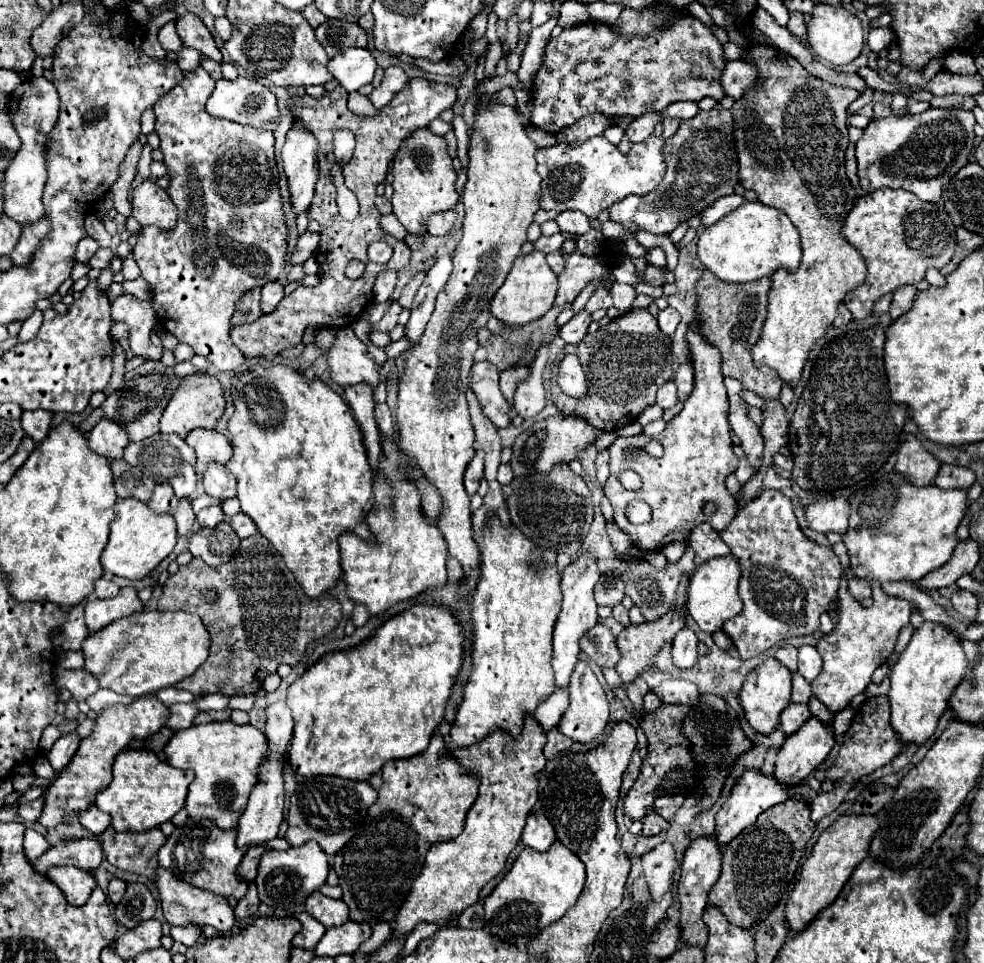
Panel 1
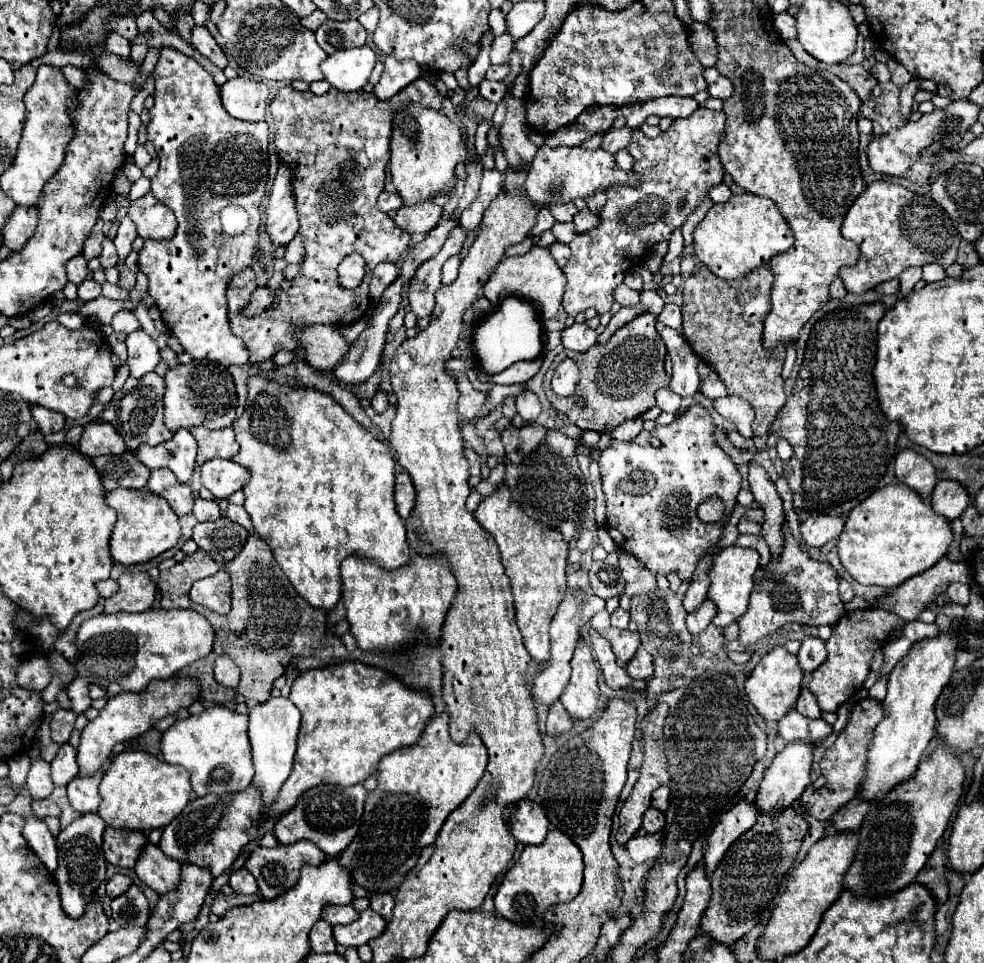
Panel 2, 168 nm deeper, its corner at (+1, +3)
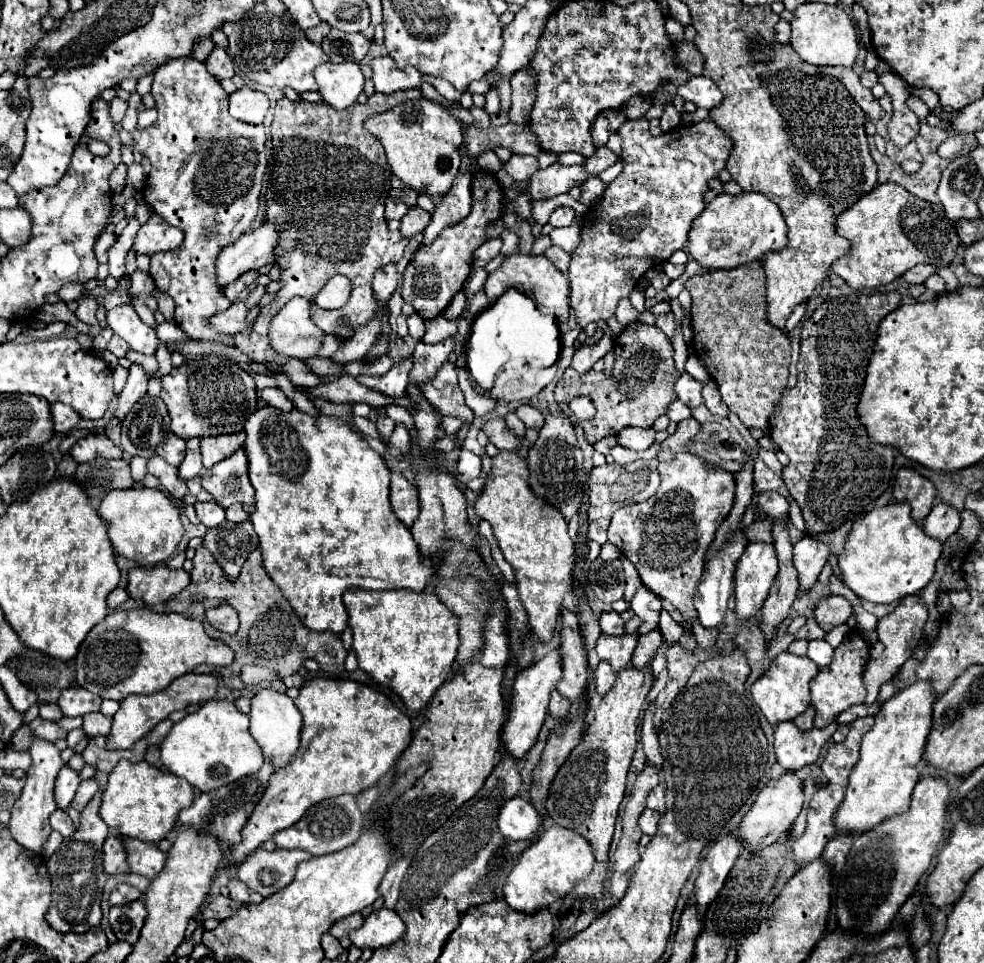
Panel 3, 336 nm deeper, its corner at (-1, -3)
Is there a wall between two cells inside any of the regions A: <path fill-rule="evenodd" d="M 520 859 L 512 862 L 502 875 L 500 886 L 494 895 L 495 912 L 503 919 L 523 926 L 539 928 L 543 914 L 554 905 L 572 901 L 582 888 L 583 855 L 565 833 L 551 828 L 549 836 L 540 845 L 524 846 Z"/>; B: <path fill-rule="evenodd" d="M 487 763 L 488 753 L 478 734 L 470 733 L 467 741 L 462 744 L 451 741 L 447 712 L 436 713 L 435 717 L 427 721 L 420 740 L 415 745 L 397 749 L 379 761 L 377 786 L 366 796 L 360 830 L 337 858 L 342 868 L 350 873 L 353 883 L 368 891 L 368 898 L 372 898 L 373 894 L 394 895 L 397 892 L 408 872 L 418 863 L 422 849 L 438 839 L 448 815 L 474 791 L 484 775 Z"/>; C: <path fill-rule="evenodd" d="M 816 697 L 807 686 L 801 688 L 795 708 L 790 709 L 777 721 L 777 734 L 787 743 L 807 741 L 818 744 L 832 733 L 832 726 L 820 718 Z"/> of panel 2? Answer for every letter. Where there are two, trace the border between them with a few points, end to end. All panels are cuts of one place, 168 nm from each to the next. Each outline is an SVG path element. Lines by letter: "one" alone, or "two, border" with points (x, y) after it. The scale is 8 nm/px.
A: one
B: one
C: two, border (794, 708), (802, 714), (819, 718)

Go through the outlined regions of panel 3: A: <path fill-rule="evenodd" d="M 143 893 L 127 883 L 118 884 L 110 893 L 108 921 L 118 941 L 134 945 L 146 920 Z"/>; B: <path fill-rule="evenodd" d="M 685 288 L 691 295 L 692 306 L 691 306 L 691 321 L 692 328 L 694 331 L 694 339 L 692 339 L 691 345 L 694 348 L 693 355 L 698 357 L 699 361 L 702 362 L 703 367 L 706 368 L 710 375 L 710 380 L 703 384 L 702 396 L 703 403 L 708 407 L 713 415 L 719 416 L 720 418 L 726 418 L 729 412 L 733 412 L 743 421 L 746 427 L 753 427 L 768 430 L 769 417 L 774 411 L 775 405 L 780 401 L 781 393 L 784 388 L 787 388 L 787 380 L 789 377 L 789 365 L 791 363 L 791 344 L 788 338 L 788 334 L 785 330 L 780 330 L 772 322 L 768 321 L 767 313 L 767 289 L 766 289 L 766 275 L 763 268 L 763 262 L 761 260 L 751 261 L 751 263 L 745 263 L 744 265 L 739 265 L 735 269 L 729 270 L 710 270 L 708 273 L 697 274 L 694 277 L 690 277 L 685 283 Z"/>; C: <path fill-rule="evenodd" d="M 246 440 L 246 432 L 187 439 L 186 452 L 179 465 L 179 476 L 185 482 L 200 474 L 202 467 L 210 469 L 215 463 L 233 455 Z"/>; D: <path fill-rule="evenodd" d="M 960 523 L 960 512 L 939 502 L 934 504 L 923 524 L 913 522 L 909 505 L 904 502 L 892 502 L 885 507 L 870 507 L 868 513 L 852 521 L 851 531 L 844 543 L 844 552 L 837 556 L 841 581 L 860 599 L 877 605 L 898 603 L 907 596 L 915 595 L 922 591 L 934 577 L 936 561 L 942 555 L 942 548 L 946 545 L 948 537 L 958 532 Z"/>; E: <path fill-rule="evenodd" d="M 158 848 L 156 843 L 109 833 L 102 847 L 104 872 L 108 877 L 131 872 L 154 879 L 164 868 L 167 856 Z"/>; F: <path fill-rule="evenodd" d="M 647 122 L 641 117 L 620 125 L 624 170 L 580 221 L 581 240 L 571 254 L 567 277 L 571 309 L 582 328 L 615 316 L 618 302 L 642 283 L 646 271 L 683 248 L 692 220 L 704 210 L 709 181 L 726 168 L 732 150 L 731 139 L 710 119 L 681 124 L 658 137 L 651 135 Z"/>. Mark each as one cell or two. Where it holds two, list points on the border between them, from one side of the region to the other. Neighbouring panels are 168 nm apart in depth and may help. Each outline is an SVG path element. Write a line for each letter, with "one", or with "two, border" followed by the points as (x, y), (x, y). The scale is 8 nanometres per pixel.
A: two, border (141, 899), (126, 903), (112, 906)
B: two, border (711, 377), (718, 389), (721, 400), (729, 411)
C: two, border (201, 438), (200, 454), (203, 466)
D: two, border (921, 524), (923, 532), (929, 537), (934, 538), (942, 546)
E: two, border (117, 834), (122, 841), (130, 871)
F: one

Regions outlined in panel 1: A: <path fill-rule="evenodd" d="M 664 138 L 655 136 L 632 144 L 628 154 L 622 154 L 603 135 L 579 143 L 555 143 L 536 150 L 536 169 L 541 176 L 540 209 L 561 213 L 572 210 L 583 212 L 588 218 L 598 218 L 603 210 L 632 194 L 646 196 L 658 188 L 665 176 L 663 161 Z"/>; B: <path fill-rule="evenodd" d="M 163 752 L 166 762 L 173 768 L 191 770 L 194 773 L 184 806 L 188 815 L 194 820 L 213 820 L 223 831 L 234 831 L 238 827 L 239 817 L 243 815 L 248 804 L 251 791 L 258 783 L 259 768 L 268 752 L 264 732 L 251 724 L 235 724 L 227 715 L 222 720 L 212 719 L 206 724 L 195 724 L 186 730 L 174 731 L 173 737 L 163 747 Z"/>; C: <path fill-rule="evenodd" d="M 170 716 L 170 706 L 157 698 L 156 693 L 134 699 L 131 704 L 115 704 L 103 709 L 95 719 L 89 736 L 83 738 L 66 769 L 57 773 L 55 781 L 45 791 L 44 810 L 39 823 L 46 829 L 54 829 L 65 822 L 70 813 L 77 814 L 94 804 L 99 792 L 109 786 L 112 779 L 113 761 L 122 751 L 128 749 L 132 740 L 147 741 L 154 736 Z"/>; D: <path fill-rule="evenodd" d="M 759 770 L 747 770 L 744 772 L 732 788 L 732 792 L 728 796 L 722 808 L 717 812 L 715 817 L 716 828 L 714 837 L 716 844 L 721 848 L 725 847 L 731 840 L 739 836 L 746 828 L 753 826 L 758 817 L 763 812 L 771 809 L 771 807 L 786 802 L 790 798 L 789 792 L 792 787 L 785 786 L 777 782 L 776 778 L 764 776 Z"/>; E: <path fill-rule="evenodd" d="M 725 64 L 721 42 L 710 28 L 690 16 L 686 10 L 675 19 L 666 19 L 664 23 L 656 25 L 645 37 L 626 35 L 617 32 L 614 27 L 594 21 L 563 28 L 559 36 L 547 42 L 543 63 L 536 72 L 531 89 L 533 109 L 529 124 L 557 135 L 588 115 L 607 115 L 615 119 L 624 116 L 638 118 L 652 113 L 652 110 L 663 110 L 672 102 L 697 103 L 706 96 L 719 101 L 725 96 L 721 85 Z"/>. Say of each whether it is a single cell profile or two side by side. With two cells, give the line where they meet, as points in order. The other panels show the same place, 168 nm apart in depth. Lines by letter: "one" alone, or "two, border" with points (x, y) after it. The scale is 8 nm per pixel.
A: one
B: one
C: one
D: one
E: one

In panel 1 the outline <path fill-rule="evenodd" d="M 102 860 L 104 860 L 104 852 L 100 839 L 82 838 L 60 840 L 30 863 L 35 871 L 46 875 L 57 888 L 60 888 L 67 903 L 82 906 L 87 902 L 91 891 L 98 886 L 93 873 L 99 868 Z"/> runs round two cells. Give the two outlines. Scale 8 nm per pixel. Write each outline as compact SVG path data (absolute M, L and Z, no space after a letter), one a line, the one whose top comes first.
M82 838L60 840L36 860L30 861L35 871L46 875L50 867L76 866L94 873L104 860L100 839Z
M76 866L50 867L46 876L60 888L67 903L75 906L86 903L91 891L98 886L93 873Z

